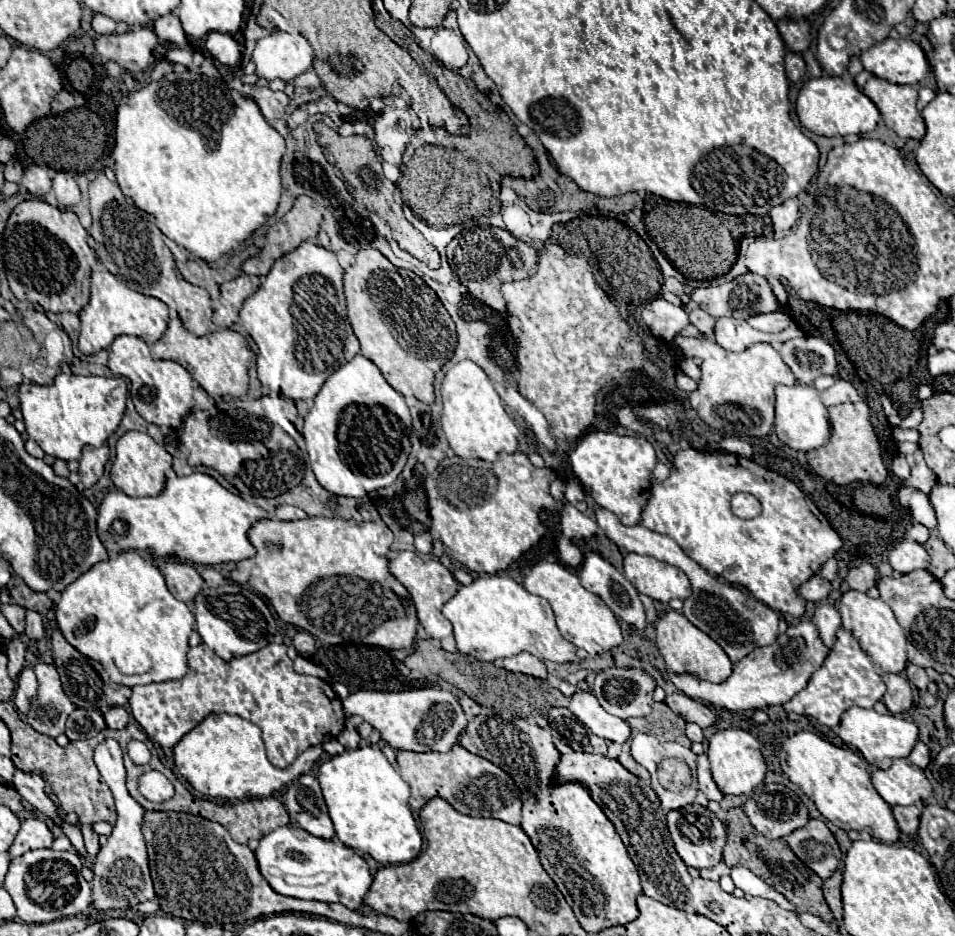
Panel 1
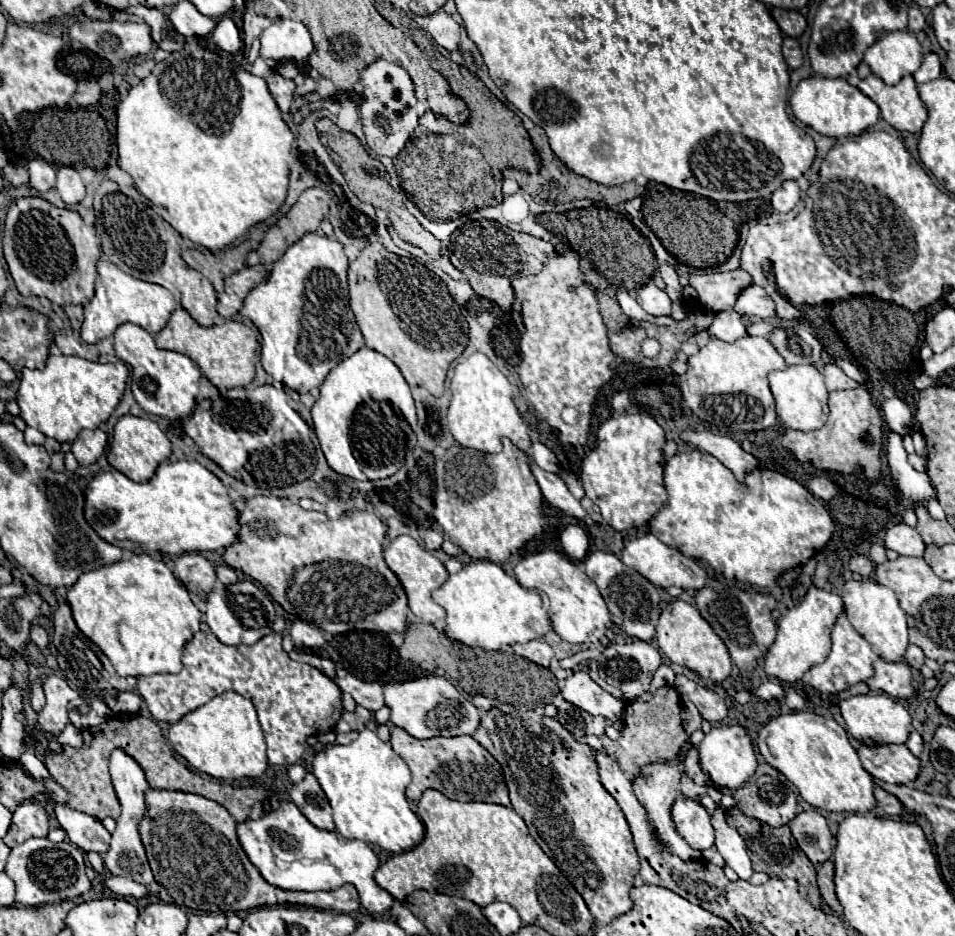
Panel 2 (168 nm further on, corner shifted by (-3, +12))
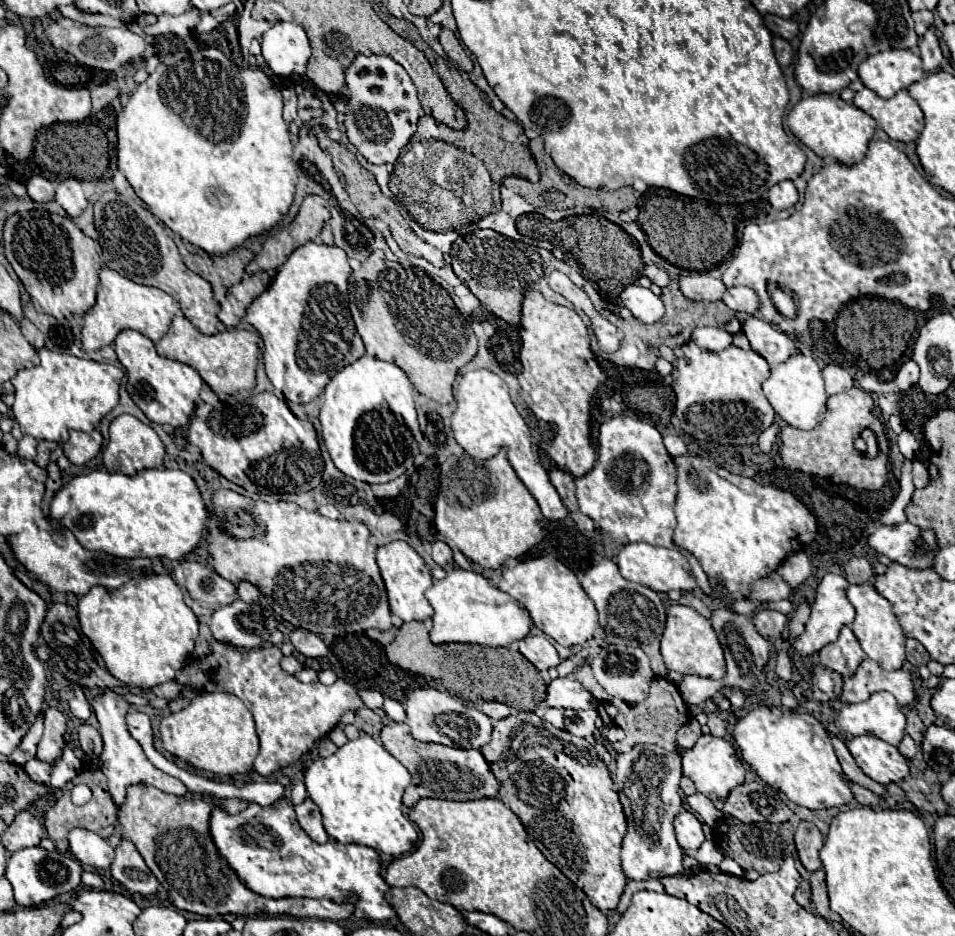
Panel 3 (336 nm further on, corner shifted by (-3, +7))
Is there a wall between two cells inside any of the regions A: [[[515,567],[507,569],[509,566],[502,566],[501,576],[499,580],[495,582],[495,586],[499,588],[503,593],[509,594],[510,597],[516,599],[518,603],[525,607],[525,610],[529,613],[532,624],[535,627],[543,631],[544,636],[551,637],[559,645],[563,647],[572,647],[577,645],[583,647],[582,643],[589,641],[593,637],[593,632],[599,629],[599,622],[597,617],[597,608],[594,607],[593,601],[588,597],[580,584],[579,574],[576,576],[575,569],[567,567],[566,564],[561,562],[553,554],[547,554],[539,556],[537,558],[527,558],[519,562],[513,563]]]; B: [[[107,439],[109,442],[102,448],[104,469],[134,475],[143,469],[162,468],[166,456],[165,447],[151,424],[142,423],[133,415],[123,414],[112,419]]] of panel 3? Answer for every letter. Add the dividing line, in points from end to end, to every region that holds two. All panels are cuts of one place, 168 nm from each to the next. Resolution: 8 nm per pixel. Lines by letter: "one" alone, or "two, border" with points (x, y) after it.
A: one
B: one

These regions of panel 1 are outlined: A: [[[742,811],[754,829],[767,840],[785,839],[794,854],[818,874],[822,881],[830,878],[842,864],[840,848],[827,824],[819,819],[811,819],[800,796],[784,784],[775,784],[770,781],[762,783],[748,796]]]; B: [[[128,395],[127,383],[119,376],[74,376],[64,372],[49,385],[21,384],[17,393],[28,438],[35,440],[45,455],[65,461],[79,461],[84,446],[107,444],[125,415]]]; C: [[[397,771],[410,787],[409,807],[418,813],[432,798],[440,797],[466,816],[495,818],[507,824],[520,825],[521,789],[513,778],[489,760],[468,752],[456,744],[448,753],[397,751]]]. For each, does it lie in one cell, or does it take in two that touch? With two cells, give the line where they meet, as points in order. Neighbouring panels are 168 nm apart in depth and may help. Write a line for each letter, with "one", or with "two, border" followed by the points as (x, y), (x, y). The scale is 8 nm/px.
A: two, border (811, 819), (794, 829), (785, 838)
B: one
C: one

